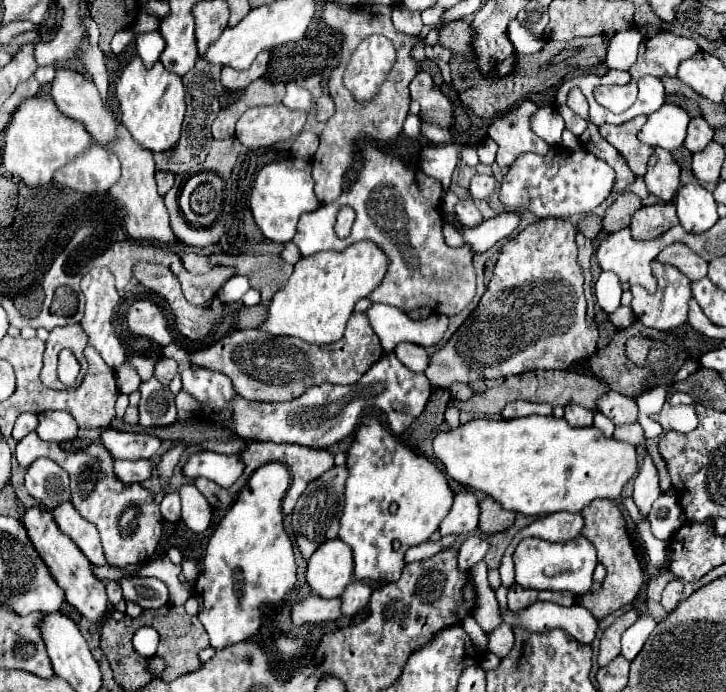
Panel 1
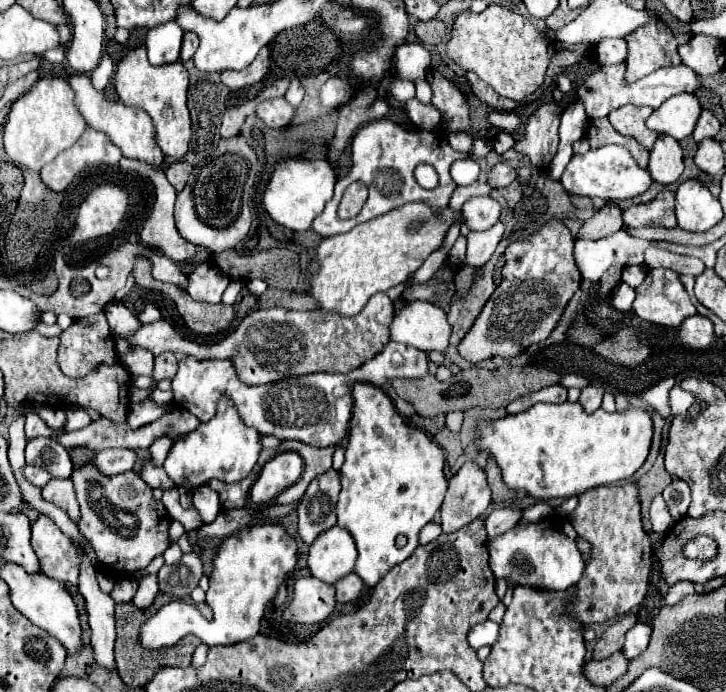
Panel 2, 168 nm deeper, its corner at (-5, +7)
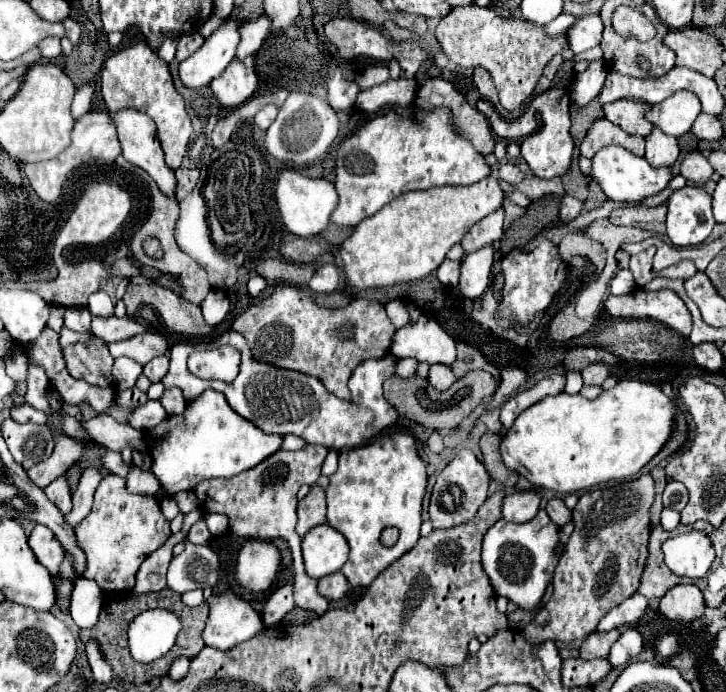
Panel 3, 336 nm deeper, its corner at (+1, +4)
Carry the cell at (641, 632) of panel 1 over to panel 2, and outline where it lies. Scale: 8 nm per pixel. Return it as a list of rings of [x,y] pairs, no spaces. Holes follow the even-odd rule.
[[[637,622],[627,634],[625,634],[625,644],[623,644],[623,654],[631,660],[635,656],[639,656],[647,644],[649,644],[649,638],[651,638],[651,626],[649,624],[643,624],[643,622]]]

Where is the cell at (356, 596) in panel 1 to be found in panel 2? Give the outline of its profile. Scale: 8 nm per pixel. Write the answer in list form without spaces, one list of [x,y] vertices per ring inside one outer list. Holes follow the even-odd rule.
[[[351,572],[345,578],[341,578],[339,584],[335,584],[335,590],[337,590],[337,602],[353,602],[359,598],[363,590],[363,580]]]

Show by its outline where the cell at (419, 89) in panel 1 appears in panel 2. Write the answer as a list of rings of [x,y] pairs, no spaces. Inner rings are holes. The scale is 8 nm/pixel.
[[[431,70],[427,74],[427,82],[431,84],[431,90],[433,90],[431,104],[433,104],[433,108],[437,108],[441,112],[443,122],[449,128],[453,128],[453,132],[469,130],[471,128],[469,102],[461,94],[461,90],[435,70]]]

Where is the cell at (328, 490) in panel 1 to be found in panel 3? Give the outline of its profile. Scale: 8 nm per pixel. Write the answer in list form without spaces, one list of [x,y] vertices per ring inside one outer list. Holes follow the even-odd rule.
[[[313,485],[307,497],[297,507],[297,535],[303,537],[309,529],[325,523],[325,489]]]

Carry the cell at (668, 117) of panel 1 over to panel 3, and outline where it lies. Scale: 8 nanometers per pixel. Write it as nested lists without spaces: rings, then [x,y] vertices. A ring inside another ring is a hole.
[[[677,91],[663,103],[653,105],[645,113],[645,119],[655,127],[659,127],[665,135],[681,137],[691,129],[699,113],[701,113],[701,103],[697,95],[689,91]]]

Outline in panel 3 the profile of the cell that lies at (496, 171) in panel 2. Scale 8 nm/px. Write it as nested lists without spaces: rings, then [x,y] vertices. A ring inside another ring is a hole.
[[[503,163],[499,167],[499,177],[511,185],[517,185],[523,179],[523,173],[513,165],[513,163]]]

